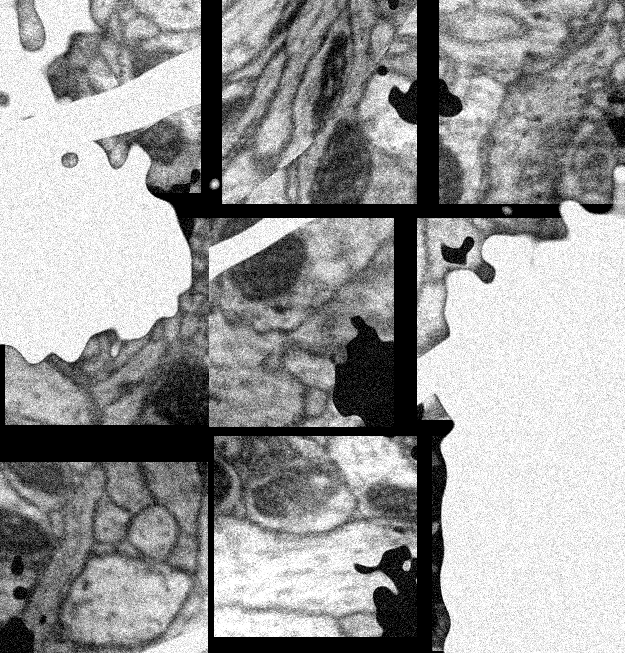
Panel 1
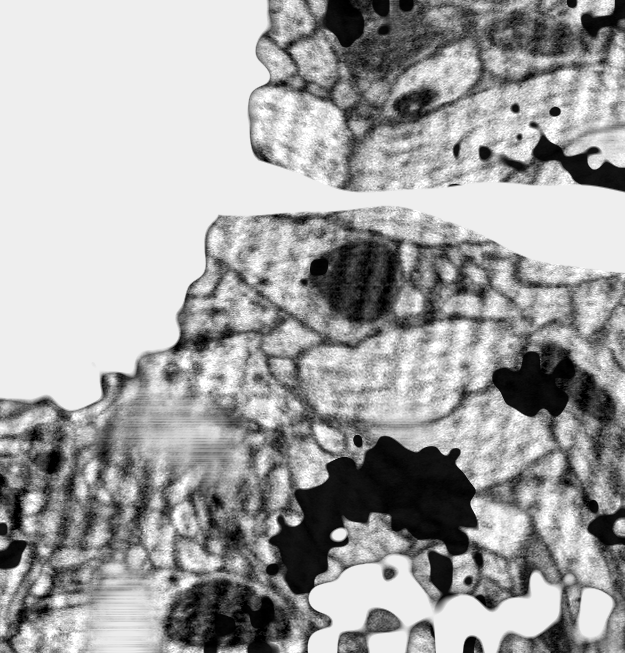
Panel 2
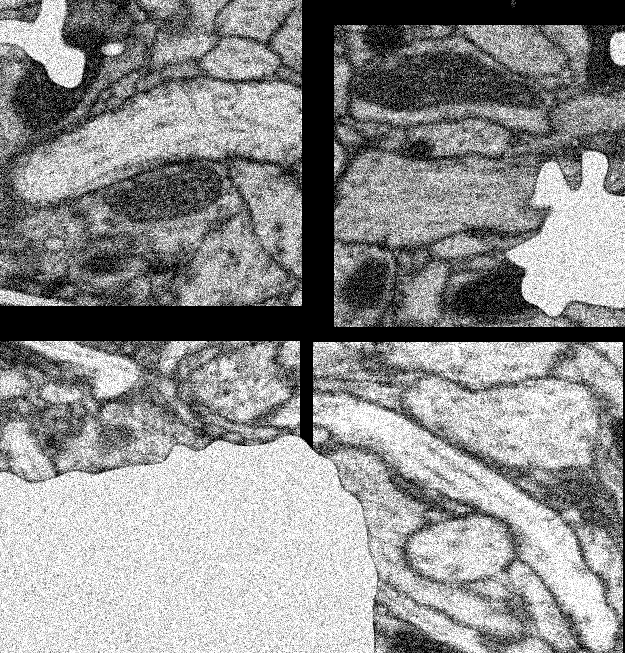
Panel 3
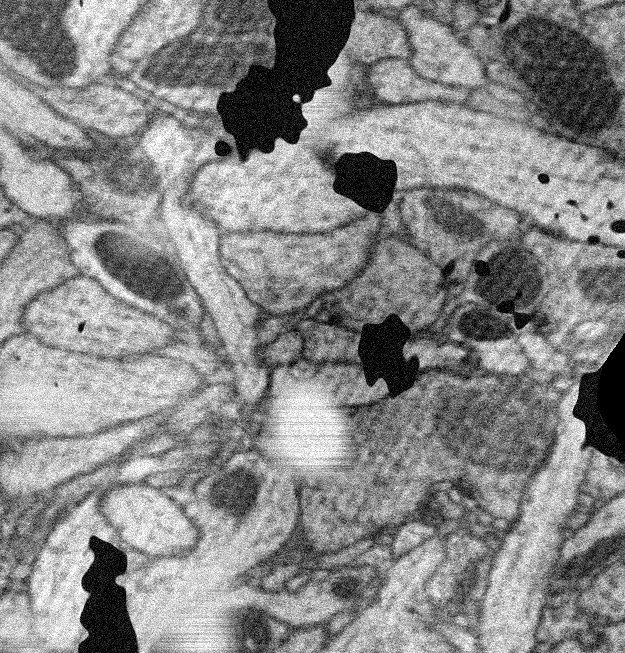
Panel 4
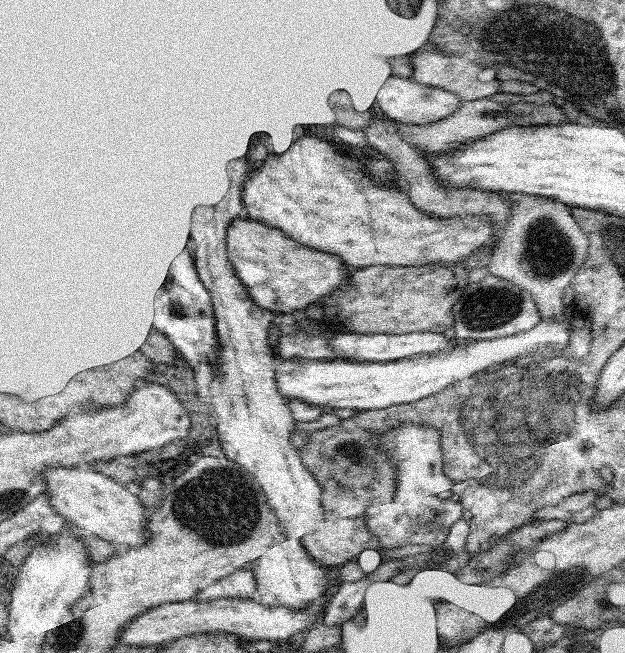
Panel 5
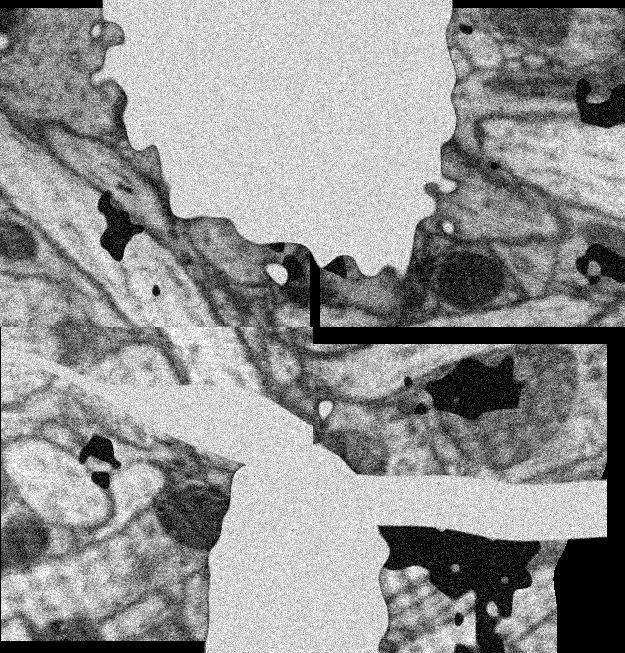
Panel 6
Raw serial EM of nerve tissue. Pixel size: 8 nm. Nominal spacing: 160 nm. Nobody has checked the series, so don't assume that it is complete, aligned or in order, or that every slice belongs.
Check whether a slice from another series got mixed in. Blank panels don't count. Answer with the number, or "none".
none

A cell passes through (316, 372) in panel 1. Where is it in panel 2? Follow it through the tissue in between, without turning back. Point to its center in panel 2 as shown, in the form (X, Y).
(287, 341)

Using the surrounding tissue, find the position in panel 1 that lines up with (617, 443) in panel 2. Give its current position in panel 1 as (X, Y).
(252, 5)

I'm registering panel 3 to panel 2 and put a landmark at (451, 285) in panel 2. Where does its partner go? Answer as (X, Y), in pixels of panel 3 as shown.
(460, 286)

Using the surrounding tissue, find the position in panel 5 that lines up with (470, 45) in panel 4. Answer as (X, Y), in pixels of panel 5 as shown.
(463, 52)

